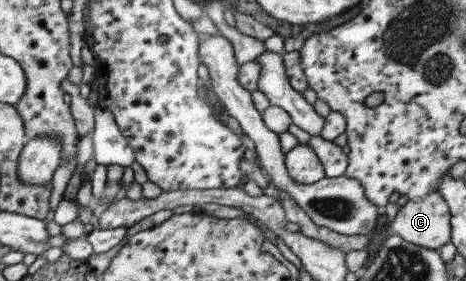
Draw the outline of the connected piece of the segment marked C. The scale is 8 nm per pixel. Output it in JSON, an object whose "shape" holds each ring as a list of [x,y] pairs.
{"shape":[[[435,190],[422,199],[408,199],[388,229],[408,243],[438,250],[450,241],[450,216],[444,198]]]}

